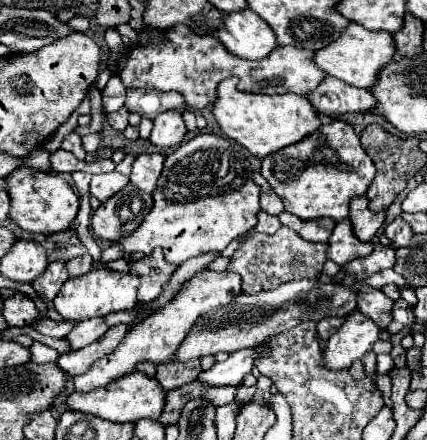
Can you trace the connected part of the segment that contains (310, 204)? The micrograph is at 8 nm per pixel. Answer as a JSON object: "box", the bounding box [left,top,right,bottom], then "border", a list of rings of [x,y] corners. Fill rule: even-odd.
{"box":[260,121,374,221],"border":[[[332,121],[322,125],[320,131],[294,143],[262,161],[260,171],[274,193],[282,199],[286,211],[302,221],[330,217],[342,221],[348,217],[348,203],[352,197],[366,195],[368,185],[374,179],[374,163],[360,145],[360,137],[346,121]]]}

